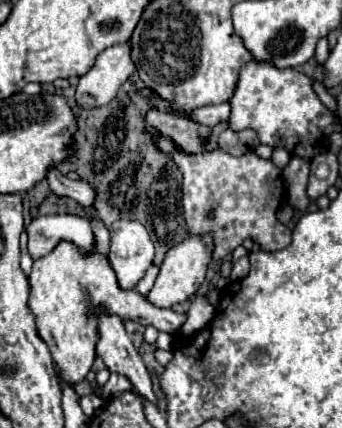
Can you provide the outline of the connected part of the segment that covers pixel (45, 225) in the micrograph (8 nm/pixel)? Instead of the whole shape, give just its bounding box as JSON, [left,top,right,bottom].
[28,215,92,259]

